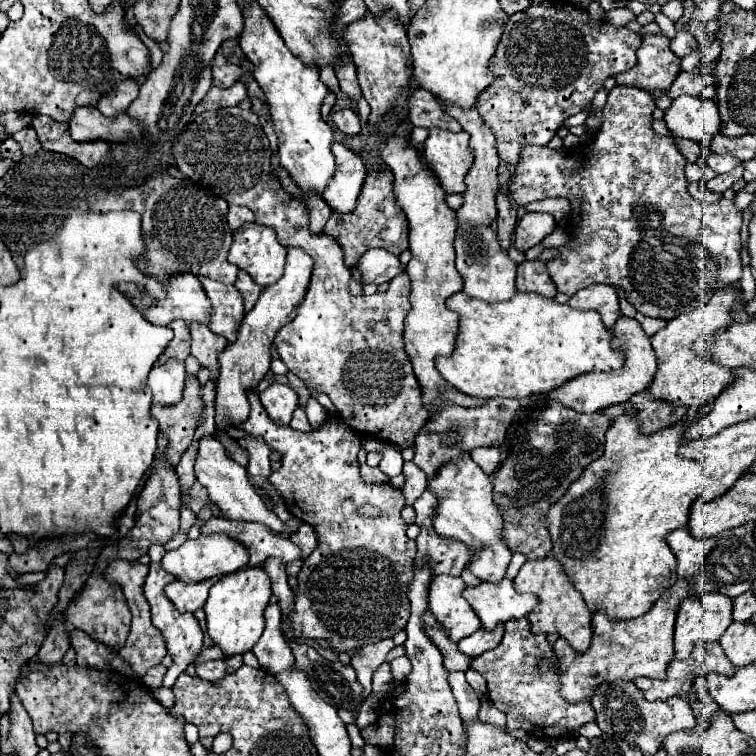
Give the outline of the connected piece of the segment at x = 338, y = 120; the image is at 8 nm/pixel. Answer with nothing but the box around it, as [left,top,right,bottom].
[330,110,360,136]

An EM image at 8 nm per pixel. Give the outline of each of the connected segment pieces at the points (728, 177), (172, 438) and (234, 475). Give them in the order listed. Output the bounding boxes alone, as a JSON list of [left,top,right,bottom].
[[704,166,744,192],[152,376,202,466],[194,436,286,532]]

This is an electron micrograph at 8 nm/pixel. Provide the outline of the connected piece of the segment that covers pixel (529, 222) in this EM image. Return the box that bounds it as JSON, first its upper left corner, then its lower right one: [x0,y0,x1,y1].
[514,214,556,252]

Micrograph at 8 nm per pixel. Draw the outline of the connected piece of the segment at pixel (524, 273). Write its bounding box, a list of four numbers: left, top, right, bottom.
[516,260,556,298]

